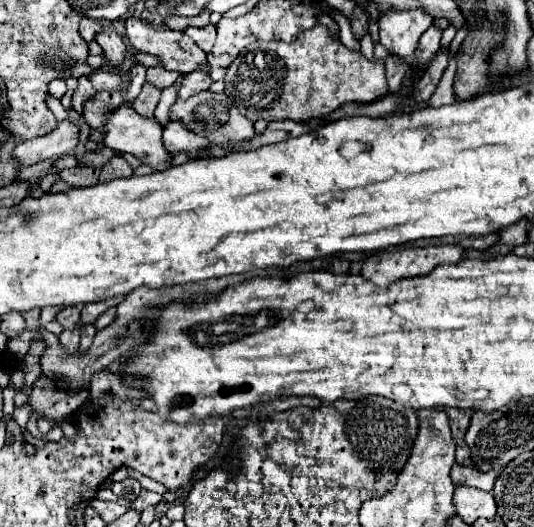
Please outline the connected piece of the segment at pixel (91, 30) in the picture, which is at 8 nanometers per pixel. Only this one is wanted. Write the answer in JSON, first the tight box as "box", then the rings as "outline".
{"box":[79,17,101,43],"outline":[[[87,17],[81,19],[81,23],[79,23],[79,35],[81,35],[87,43],[91,43],[99,31],[101,31],[101,23],[99,23],[99,21],[87,19]]]}

